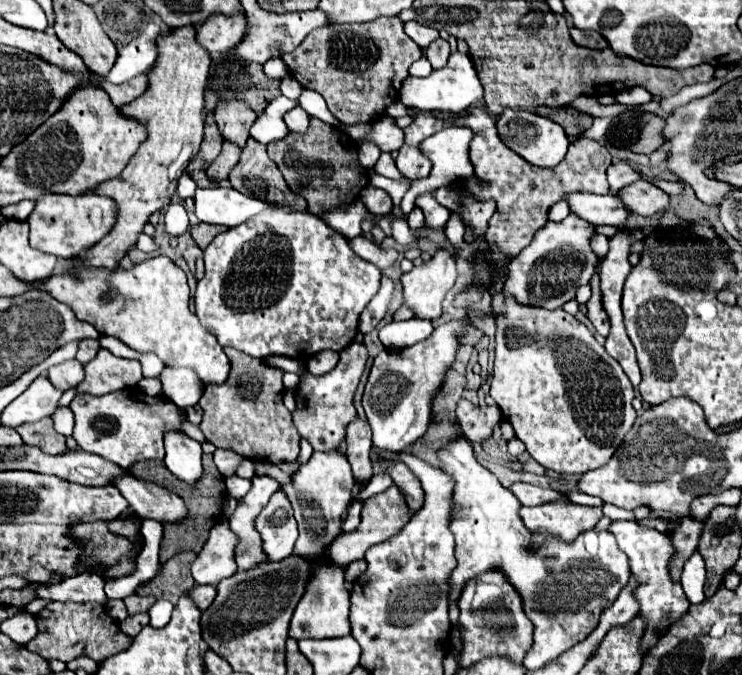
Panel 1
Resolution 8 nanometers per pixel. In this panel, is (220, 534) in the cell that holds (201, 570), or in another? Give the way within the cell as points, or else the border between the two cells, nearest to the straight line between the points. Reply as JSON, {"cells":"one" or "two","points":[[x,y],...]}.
{"cells":"one","points":[[225,558]]}

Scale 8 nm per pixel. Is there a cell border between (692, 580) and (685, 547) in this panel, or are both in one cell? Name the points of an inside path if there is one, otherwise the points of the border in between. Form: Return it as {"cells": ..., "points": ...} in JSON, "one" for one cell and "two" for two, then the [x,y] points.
{"cells":"two","points":[[679,581],[682,574],[684,563],[686,563],[686,561],[692,556],[692,553],[694,553],[694,551],[698,550]]}

